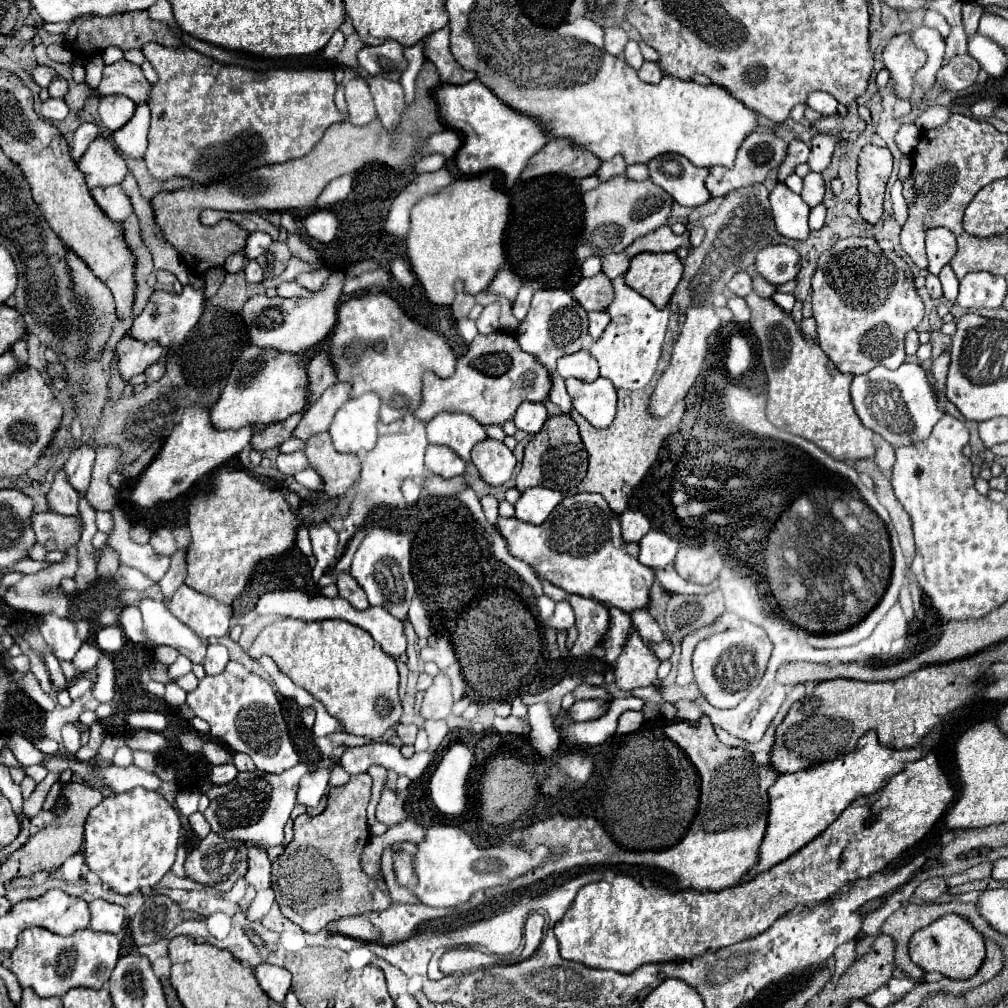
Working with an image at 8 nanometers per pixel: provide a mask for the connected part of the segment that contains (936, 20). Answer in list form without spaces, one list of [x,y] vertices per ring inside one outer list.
[[[926,10],[926,14],[924,14],[924,26],[936,28],[944,38],[948,38],[948,34],[950,34],[950,24],[948,24],[946,18],[944,18],[940,12],[936,12],[936,10]]]

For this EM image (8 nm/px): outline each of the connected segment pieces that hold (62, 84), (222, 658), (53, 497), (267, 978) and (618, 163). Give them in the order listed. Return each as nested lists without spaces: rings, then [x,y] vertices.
[[[54,76],[48,90],[50,90],[52,98],[64,98],[66,92],[68,92],[68,82],[62,76]]]
[[[210,646],[208,648],[208,660],[204,662],[204,670],[210,676],[220,674],[228,664],[228,650],[226,646]]]
[[[64,472],[56,474],[56,480],[46,494],[48,510],[62,516],[80,516],[78,512],[78,492],[72,490],[68,480],[64,480]]]
[[[260,964],[254,968],[254,972],[256,972],[256,978],[258,978],[262,990],[272,1000],[282,1004],[286,992],[290,990],[290,972],[280,966],[272,966],[272,964]]]
[[[614,156],[612,160],[606,160],[600,164],[600,168],[596,170],[596,176],[600,182],[604,180],[610,180],[614,176],[620,176],[626,172],[626,164],[624,164],[624,158],[622,156]]]

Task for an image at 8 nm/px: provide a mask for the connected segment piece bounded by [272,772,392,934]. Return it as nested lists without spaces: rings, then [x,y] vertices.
[[[366,772],[352,776],[352,780],[344,786],[332,788],[328,796],[328,808],[320,816],[308,816],[308,814],[298,816],[294,820],[294,840],[286,846],[284,854],[278,856],[276,862],[272,862],[272,888],[288,888],[288,892],[280,892],[280,896],[276,896],[276,900],[288,900],[288,904],[280,904],[280,910],[304,932],[314,934],[326,928],[326,924],[332,920],[364,912],[382,912],[392,904],[386,882],[368,880],[368,876],[360,872],[360,852],[368,840],[366,808],[370,802],[370,788],[372,788],[372,778]]]

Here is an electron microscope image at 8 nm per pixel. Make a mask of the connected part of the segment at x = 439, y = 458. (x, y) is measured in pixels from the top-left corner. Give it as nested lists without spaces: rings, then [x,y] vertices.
[[[428,446],[426,448],[426,470],[434,476],[454,478],[464,474],[464,460],[460,460],[450,448],[444,446]]]

